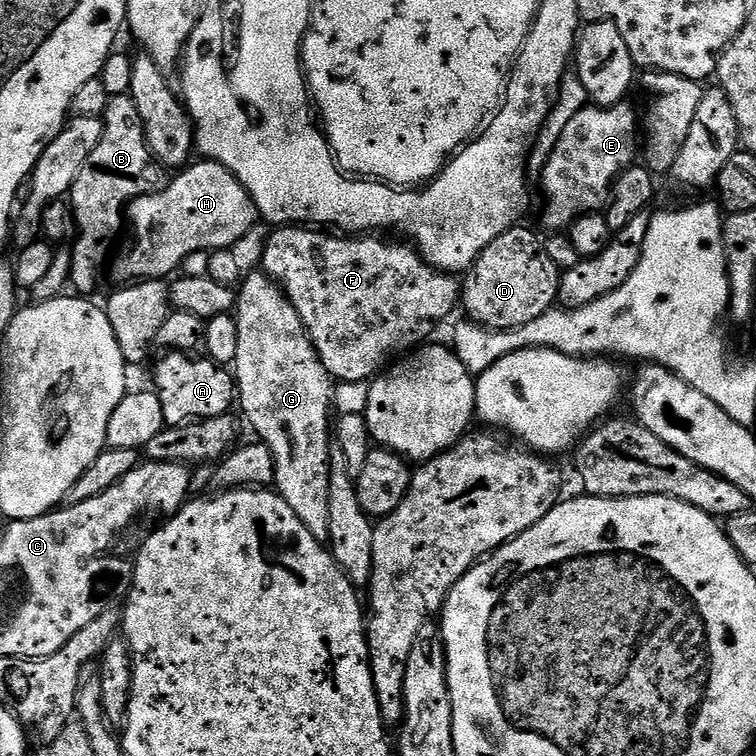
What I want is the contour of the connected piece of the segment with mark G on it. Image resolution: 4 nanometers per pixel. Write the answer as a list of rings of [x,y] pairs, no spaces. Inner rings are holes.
[[[263,270],[243,277],[236,292],[234,309],[238,330],[238,352],[234,363],[234,379],[238,393],[238,408],[244,411],[243,419],[257,432],[259,443],[274,454],[276,467],[275,491],[298,514],[302,526],[321,542],[327,541],[330,530],[330,450],[328,440],[328,411],[333,411],[334,381],[316,353],[308,337],[298,310],[288,301],[284,289]]]

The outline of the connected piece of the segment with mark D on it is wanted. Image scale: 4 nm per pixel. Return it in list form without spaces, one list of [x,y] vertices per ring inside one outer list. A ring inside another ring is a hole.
[[[517,226],[506,230],[506,234],[498,234],[486,250],[467,269],[462,280],[462,312],[469,321],[483,328],[496,329],[499,332],[508,332],[515,328],[526,326],[536,318],[549,312],[557,303],[560,294],[561,269],[554,266],[550,254],[546,254],[544,240],[536,237],[528,228]]]

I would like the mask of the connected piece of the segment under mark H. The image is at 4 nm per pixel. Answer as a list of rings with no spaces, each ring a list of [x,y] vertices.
[[[205,159],[200,162],[204,164],[196,163],[189,163],[179,174],[173,175],[159,192],[149,192],[146,196],[138,196],[128,205],[126,235],[123,237],[124,249],[116,260],[116,276],[120,282],[171,277],[177,271],[175,268],[183,260],[190,259],[195,252],[207,253],[209,250],[231,249],[236,246],[232,244],[238,243],[255,226],[256,220],[258,221],[256,204],[242,186],[240,179],[230,169],[224,168],[214,160]]]

